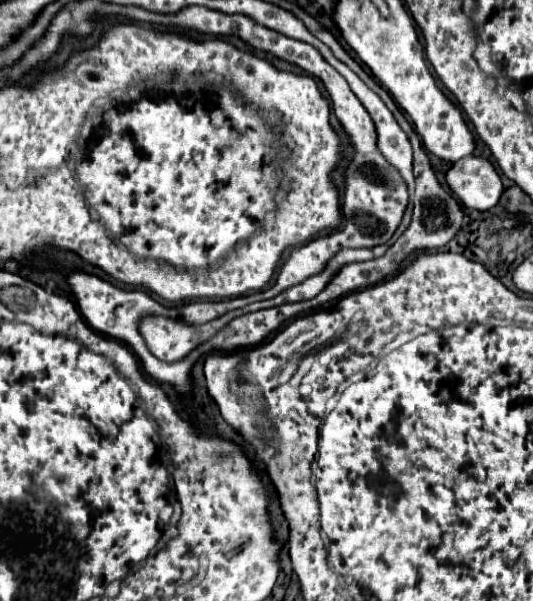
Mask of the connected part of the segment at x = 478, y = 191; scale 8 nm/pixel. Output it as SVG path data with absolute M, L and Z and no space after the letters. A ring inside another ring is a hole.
M464 157L456 161L446 173L446 181L464 207L478 211L494 207L504 189L492 163L478 157Z

